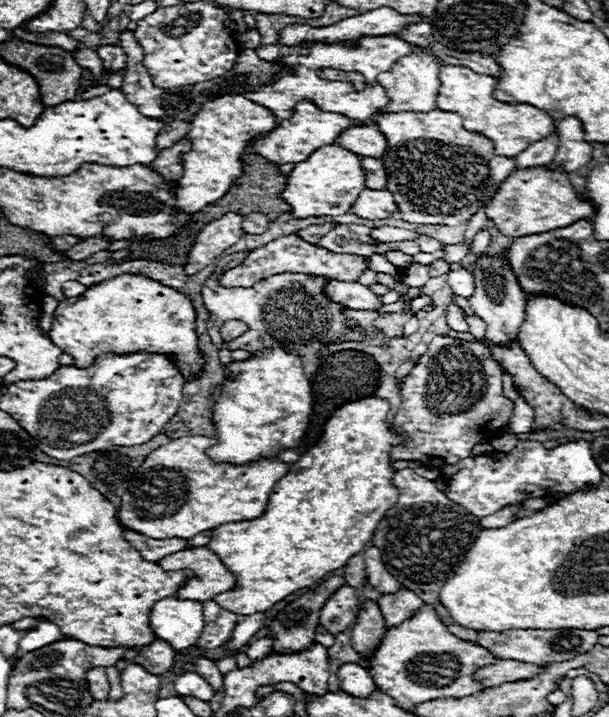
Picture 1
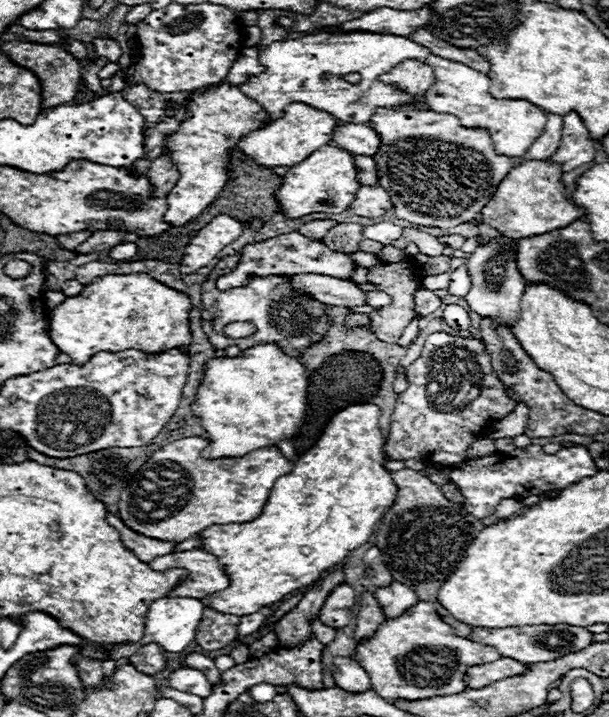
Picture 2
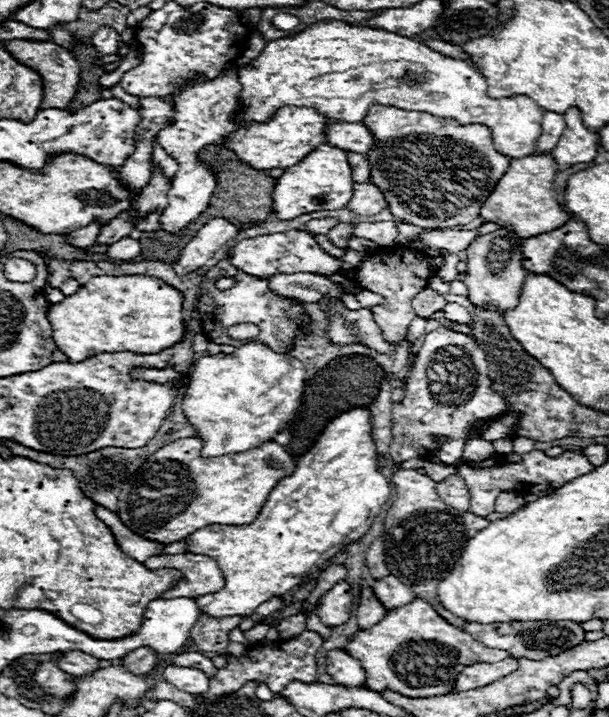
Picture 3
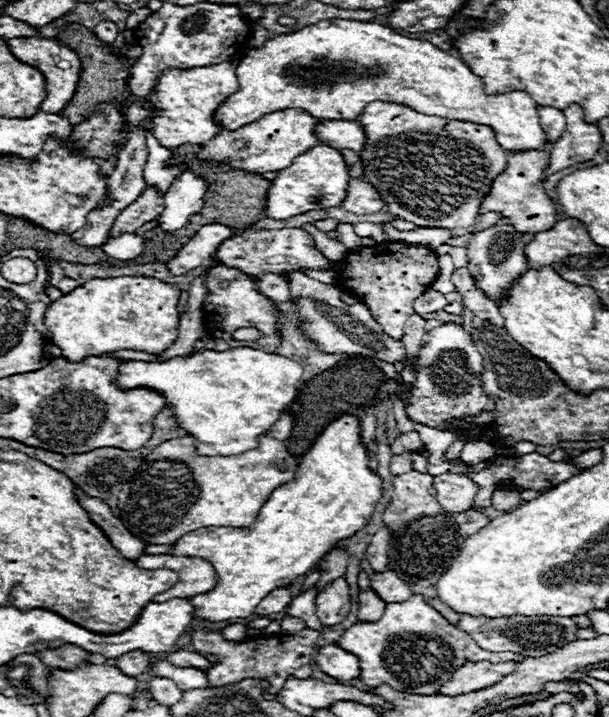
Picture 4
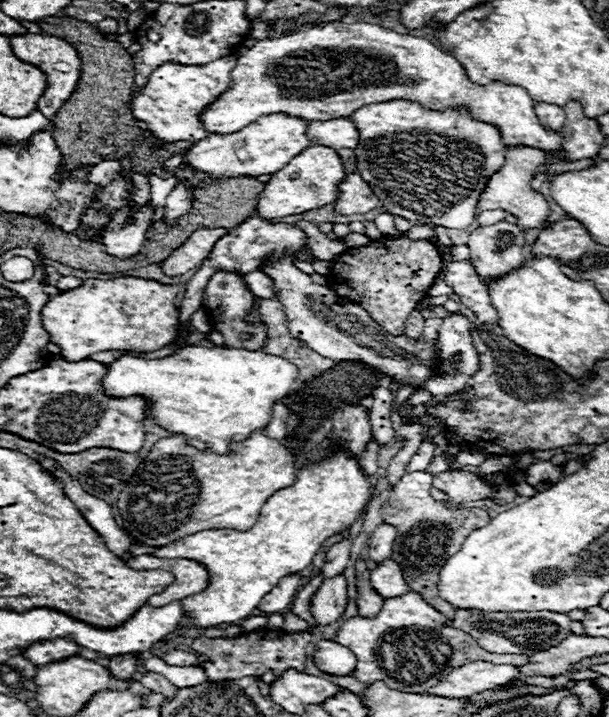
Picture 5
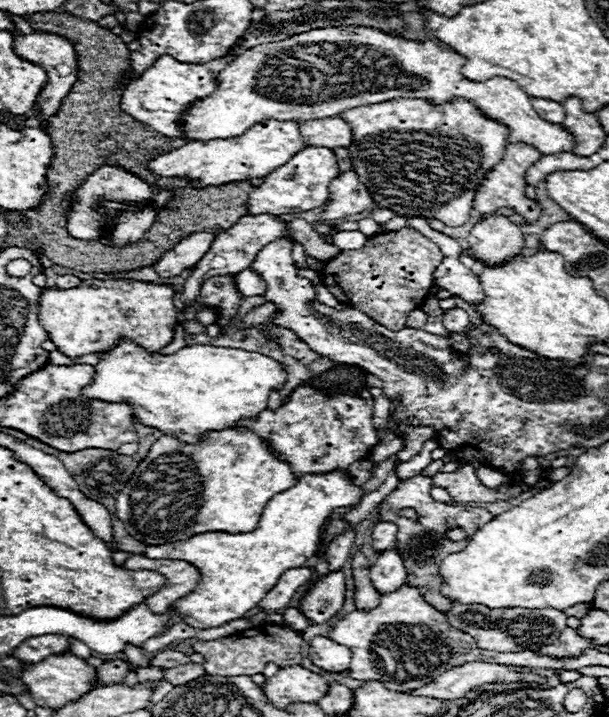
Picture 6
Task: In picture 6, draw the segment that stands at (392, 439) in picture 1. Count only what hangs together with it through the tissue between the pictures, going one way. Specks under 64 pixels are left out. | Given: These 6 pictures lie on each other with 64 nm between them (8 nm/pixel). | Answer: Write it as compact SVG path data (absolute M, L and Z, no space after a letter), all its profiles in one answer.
M328 472L326 476L302 476L290 490L274 496L258 522L258 528L248 534L204 532L182 542L146 546L144 556L184 560L194 564L200 572L200 580L194 592L172 604L174 614L192 628L216 628L230 620L246 616L260 600L274 588L286 568L298 568L314 556L318 534L324 532L322 524L330 518L332 510L340 506L358 506L362 488L354 486L342 472Z

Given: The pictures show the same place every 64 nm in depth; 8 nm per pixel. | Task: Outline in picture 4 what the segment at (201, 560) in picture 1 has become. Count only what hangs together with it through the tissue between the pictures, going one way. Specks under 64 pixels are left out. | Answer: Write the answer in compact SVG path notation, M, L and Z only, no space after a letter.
M146 554L138 560L134 560L134 564L138 568L146 568L146 570L168 568L168 570L174 570L178 574L178 584L174 584L174 588L170 588L166 594L154 596L152 602L168 602L172 598L190 598L196 594L204 594L204 592L212 590L214 582L216 582L216 574L214 574L212 564L202 560L202 558Z

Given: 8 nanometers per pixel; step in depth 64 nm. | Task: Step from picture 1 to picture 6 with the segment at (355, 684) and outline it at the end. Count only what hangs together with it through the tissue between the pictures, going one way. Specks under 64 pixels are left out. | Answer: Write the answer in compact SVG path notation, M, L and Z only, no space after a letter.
M314 636L308 642L308 658L328 672L342 672L350 664L350 650L326 636Z

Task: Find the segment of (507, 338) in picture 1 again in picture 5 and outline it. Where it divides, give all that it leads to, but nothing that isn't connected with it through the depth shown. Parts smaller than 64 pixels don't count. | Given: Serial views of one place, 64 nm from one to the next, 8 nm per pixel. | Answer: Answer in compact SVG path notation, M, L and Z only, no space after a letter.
M500 220L492 226L478 226L468 236L470 264L482 282L504 276L510 268L524 264L524 234L516 224Z

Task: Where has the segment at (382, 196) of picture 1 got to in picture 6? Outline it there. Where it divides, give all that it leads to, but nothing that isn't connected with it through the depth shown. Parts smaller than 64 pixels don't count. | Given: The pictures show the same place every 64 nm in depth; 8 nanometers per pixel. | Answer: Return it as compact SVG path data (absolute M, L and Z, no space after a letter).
M342 172L330 182L330 202L322 212L324 220L338 220L350 214L370 210L374 200L354 172Z

